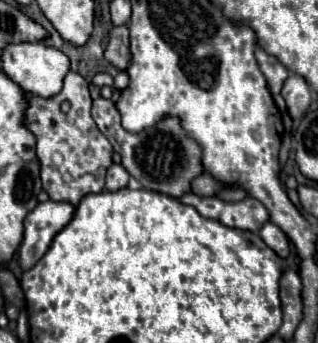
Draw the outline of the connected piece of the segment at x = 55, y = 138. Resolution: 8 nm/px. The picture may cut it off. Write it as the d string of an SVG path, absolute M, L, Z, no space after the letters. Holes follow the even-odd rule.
M70 71L64 77L64 87L54 97L40 97L30 91L24 91L26 109L22 115L24 125L36 137L36 157L40 161L40 179L44 191L52 201L62 201L76 205L82 195L104 191L106 169L112 165L112 145L96 127L90 107L92 97L88 93L88 81ZM54 155L60 155L60 161L54 161Z

